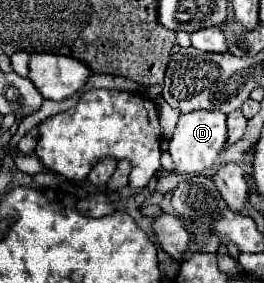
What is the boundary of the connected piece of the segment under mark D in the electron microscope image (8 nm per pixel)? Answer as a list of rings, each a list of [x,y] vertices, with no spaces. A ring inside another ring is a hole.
[[[192,110],[180,114],[176,132],[170,140],[170,156],[174,160],[176,174],[200,174],[206,168],[212,168],[218,154],[226,144],[226,114],[220,110]]]

